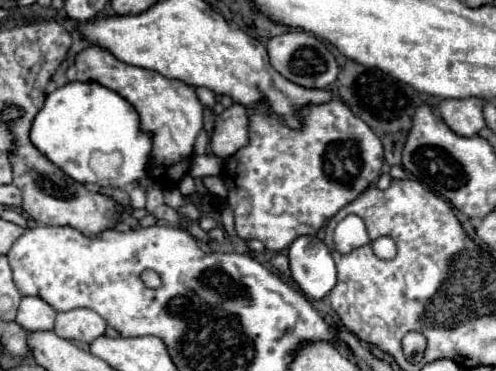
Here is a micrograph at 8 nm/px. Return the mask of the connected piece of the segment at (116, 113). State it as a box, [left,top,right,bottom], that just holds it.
[31,82,153,188]

